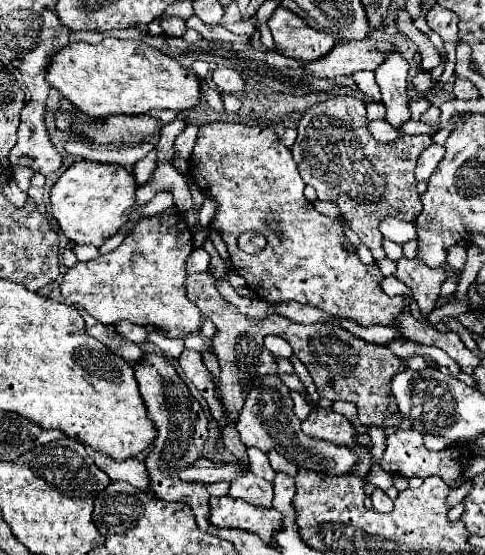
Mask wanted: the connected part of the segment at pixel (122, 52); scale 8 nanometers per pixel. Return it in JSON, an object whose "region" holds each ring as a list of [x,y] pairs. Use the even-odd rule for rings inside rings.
{"region":[[[105,38],[97,46],[85,44],[85,42],[73,42],[53,56],[47,80],[55,90],[59,90],[65,98],[69,98],[77,108],[97,118],[109,118],[109,116],[119,116],[119,114],[137,116],[137,114],[147,114],[149,110],[187,112],[187,110],[197,108],[201,102],[201,88],[197,82],[197,74],[181,66],[175,58],[163,54],[161,50],[141,40]]]}

